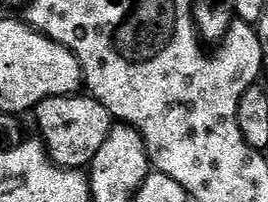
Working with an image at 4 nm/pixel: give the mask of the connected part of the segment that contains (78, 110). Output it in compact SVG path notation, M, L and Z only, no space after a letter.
M71 94L71 96L58 96L47 98L38 104L34 111L36 126L40 129L39 137L49 158L57 166L65 170L83 171L82 168L91 167L94 156L102 148L106 136L110 136L114 125L111 112L99 100L91 96Z

